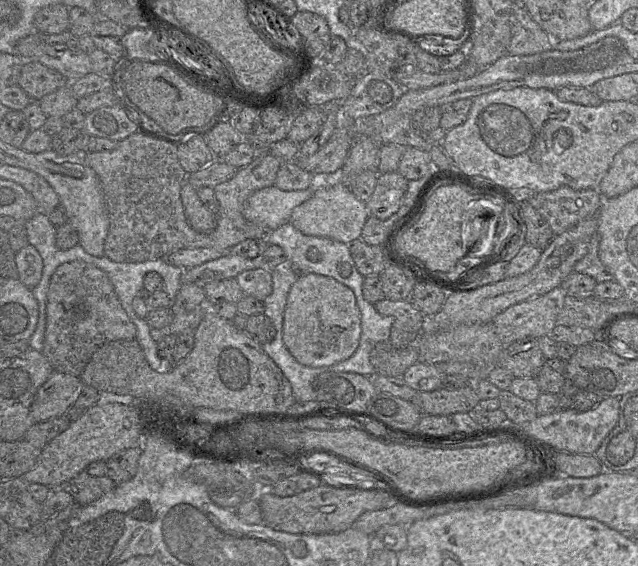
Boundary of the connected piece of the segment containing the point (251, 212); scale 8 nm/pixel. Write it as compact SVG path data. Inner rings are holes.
M275 185L252 193L244 205L244 217L251 223L272 231L288 223L293 209L307 201L314 186L298 191L284 191Z

